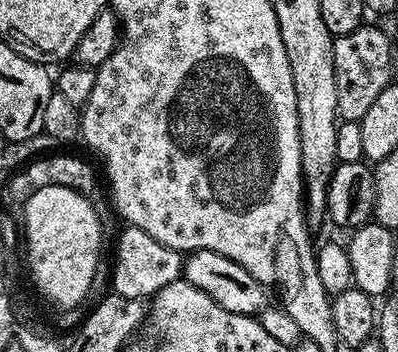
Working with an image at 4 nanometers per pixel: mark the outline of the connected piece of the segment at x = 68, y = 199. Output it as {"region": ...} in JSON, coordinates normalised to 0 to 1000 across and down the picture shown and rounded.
{"region":[[[111,531],[58,582],[73,781],[113,849],[173,884],[224,838],[254,736],[254,634],[216,557],[173,531]]]}

